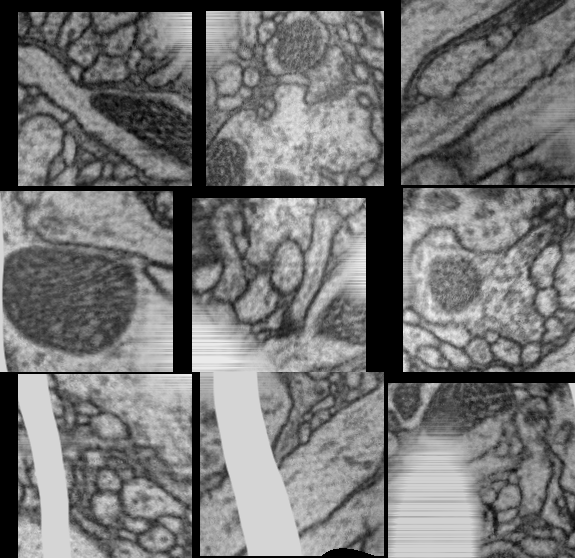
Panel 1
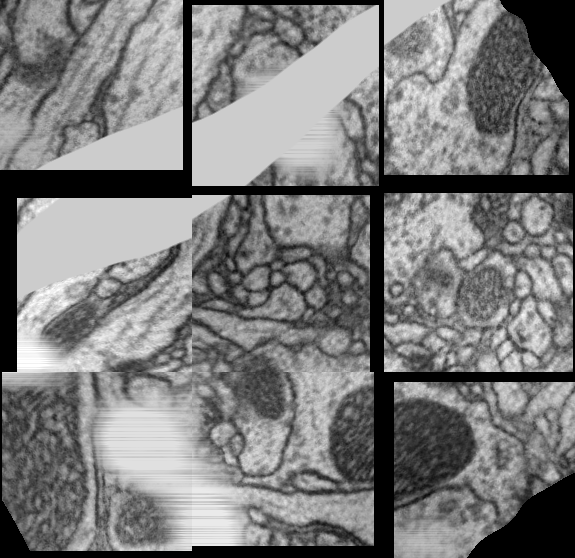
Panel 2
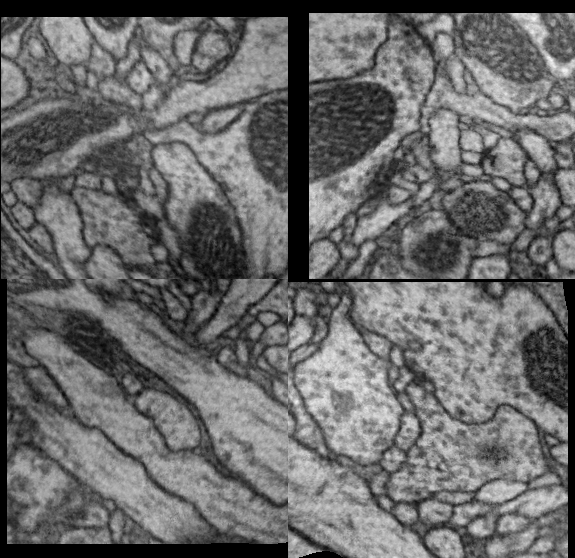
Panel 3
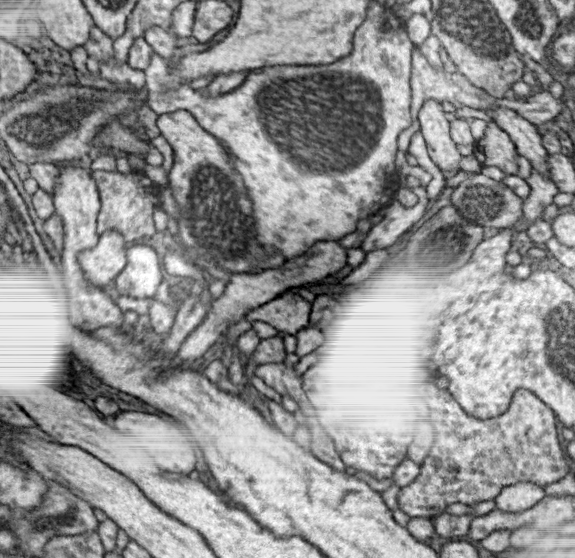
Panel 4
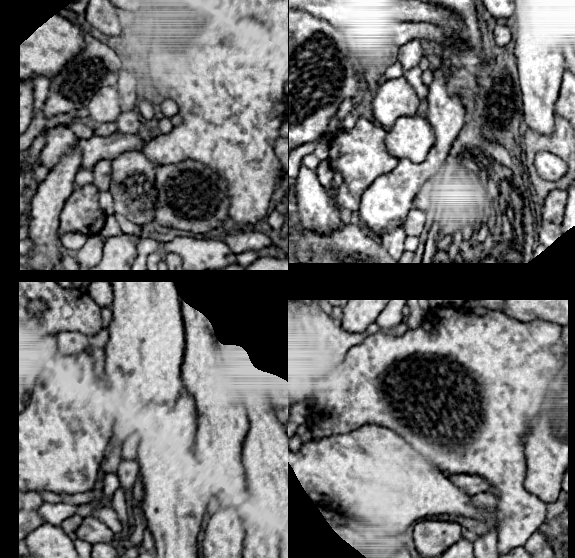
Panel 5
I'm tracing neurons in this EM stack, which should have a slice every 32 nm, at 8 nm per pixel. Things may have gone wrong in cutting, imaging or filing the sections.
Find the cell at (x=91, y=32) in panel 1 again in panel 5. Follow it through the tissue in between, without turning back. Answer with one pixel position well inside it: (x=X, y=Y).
(x=516, y=557)

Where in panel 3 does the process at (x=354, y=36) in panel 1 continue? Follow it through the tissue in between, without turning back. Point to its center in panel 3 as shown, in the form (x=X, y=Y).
(x=398, y=195)

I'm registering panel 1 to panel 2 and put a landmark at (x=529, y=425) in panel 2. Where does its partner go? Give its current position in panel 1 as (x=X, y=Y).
(x=528, y=446)

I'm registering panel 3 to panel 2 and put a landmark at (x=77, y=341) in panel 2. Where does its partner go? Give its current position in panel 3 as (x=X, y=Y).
(x=91, y=324)

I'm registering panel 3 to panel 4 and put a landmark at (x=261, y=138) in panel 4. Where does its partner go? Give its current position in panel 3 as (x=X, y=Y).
(x=253, y=167)

